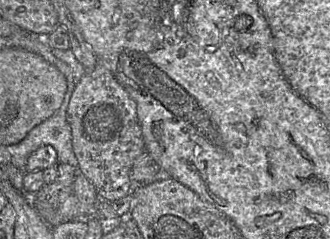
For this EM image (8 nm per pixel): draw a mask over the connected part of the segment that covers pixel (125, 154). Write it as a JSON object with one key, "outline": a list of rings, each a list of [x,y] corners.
{"outline":[[[98,59],[92,71],[85,71],[77,83],[66,111],[71,128],[72,148],[77,160],[78,173],[84,175],[95,187],[98,201],[113,203],[134,190],[131,170],[136,160],[147,154],[136,103],[119,84],[111,71]]]}

